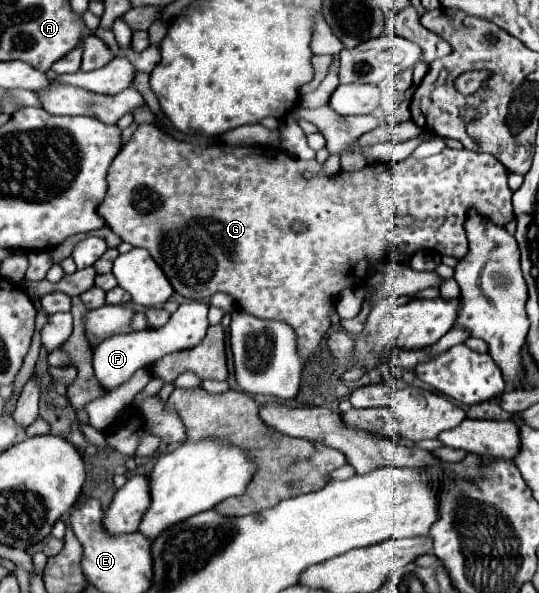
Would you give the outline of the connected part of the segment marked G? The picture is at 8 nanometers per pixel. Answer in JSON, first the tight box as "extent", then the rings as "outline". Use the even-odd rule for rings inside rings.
{"extent":[99,124,515,362],"outline":[[[141,124],[135,134],[131,136],[131,140],[121,148],[121,152],[115,156],[109,174],[107,174],[107,182],[109,182],[109,190],[105,200],[99,206],[99,214],[105,218],[107,226],[123,240],[129,242],[131,246],[141,246],[147,248],[151,252],[151,256],[155,258],[155,262],[161,266],[161,270],[165,272],[165,276],[169,278],[173,290],[189,300],[203,300],[203,298],[211,298],[215,292],[225,292],[229,296],[235,298],[235,302],[239,304],[239,308],[247,314],[253,314],[257,318],[263,320],[279,320],[279,322],[287,322],[295,328],[299,344],[297,344],[297,352],[305,362],[317,362],[319,354],[323,350],[321,340],[323,334],[329,328],[329,318],[331,314],[335,314],[335,298],[343,292],[343,288],[355,288],[366,285],[366,279],[369,270],[383,262],[385,258],[391,256],[393,246],[397,254],[409,254],[409,258],[421,250],[435,250],[441,256],[453,256],[457,260],[461,260],[467,254],[467,232],[463,228],[469,210],[477,210],[481,216],[487,216],[493,224],[499,226],[507,226],[515,214],[511,208],[511,196],[513,190],[507,184],[509,172],[507,168],[495,160],[495,156],[491,154],[479,154],[479,152],[471,152],[471,150],[451,150],[445,148],[443,152],[429,156],[429,158],[407,158],[401,162],[389,162],[389,164],[367,164],[361,170],[341,170],[339,174],[325,174],[323,172],[323,164],[317,160],[299,160],[289,156],[287,152],[283,152],[281,148],[271,148],[267,146],[229,146],[229,145],[216,145],[209,146],[207,150],[203,146],[191,144],[191,142],[179,142],[175,138],[171,138],[169,134],[161,132],[157,126],[151,124]],[[305,168],[311,168],[313,178],[305,180],[301,176],[301,172]],[[293,224],[305,224],[305,230],[293,230]]]}

